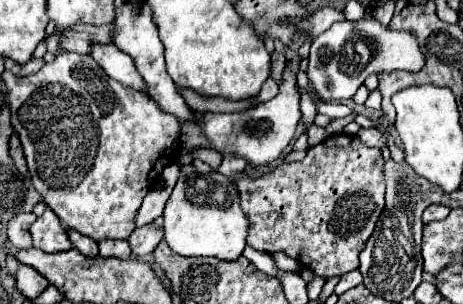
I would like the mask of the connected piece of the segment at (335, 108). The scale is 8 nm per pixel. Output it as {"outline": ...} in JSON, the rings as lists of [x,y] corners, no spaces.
{"outline":[[[315,97],[314,102],[318,113],[328,115],[332,118],[344,118],[353,112],[349,107],[341,103],[324,103]]]}

